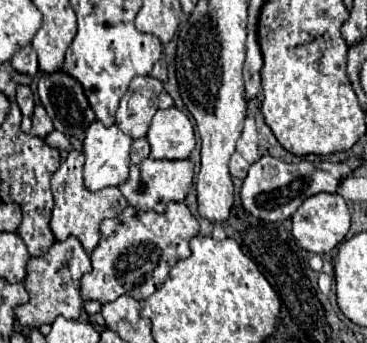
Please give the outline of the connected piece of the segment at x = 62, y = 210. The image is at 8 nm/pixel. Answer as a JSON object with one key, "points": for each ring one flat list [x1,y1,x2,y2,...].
{"points":[[69,151,67,159,51,177,51,189,55,197,53,217,51,217,51,231,55,239,65,241,69,235,75,235,87,253,91,253,99,243,99,225,107,217,117,217,129,203,121,195,117,187,105,187,103,191,89,191,83,185,83,161,85,155,79,151]]}

